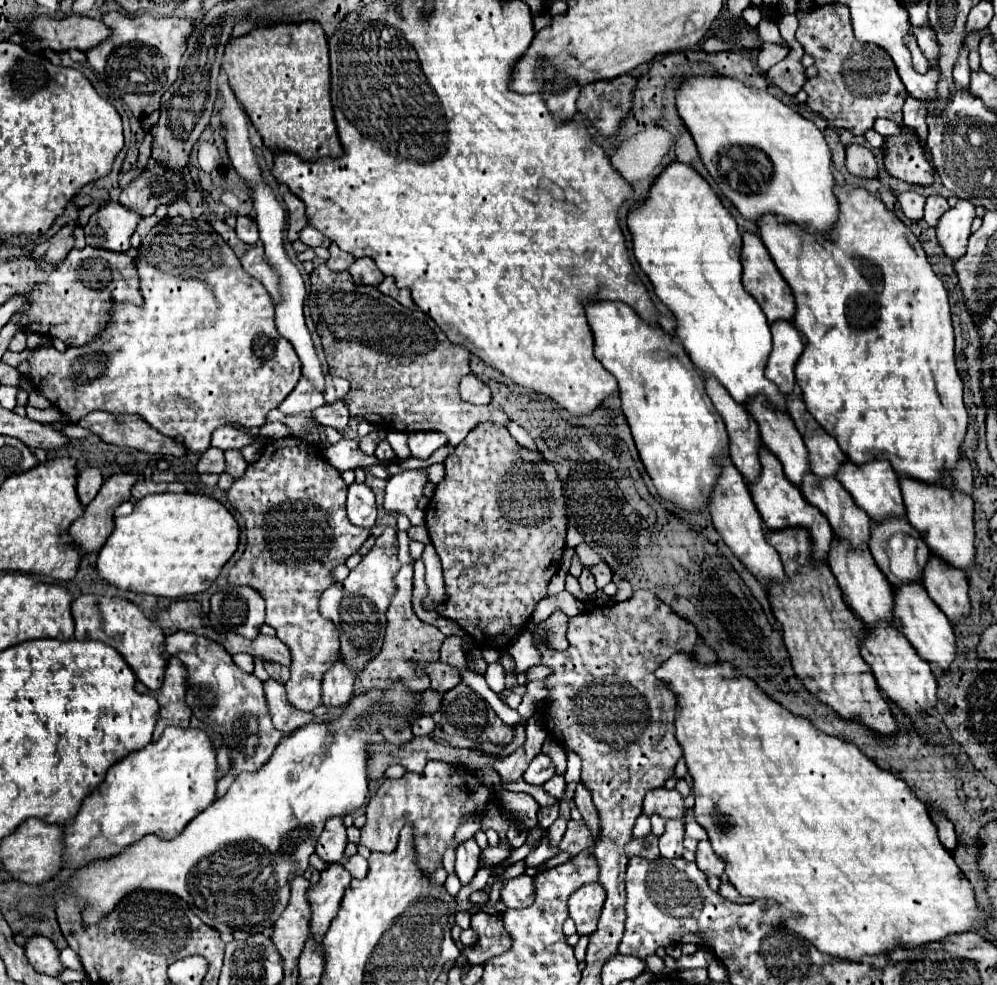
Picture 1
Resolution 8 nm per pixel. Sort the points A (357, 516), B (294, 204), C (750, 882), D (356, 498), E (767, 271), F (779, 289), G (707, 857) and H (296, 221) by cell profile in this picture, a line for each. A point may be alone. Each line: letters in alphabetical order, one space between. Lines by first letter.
A D
B H
C
E F
G

